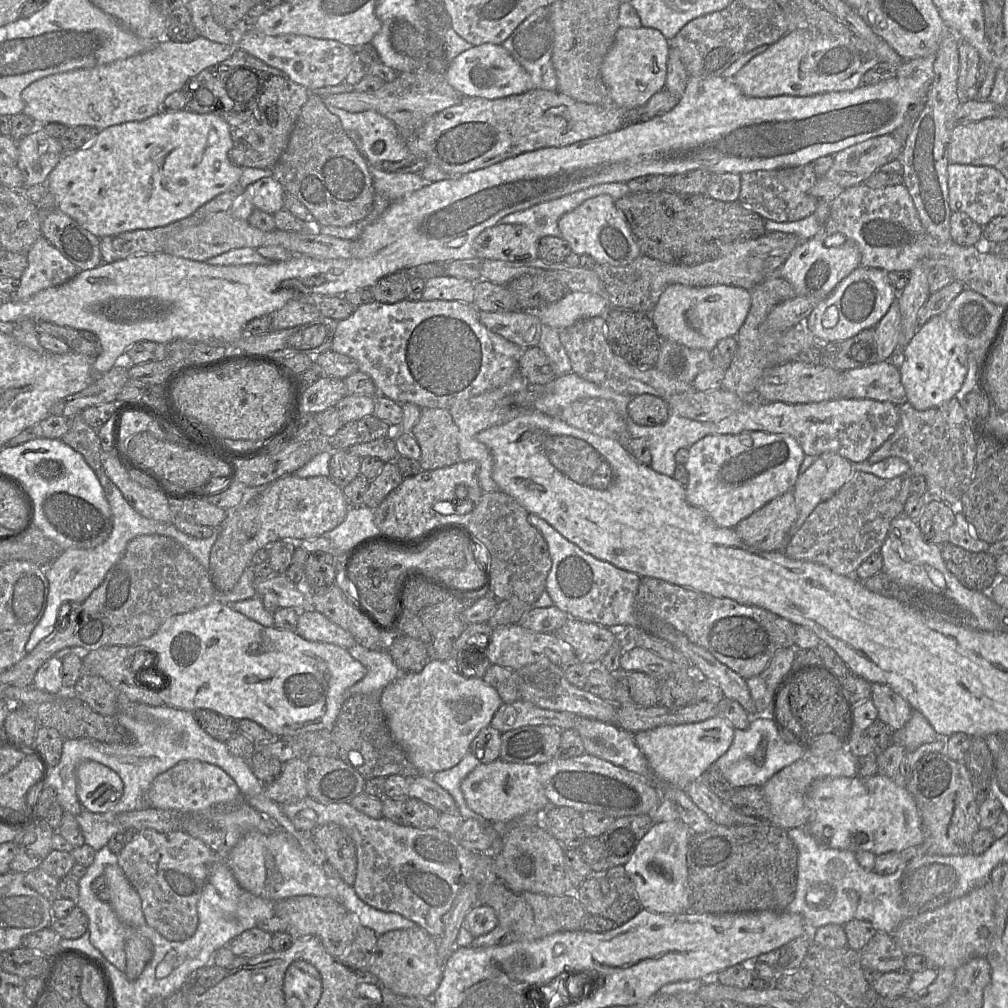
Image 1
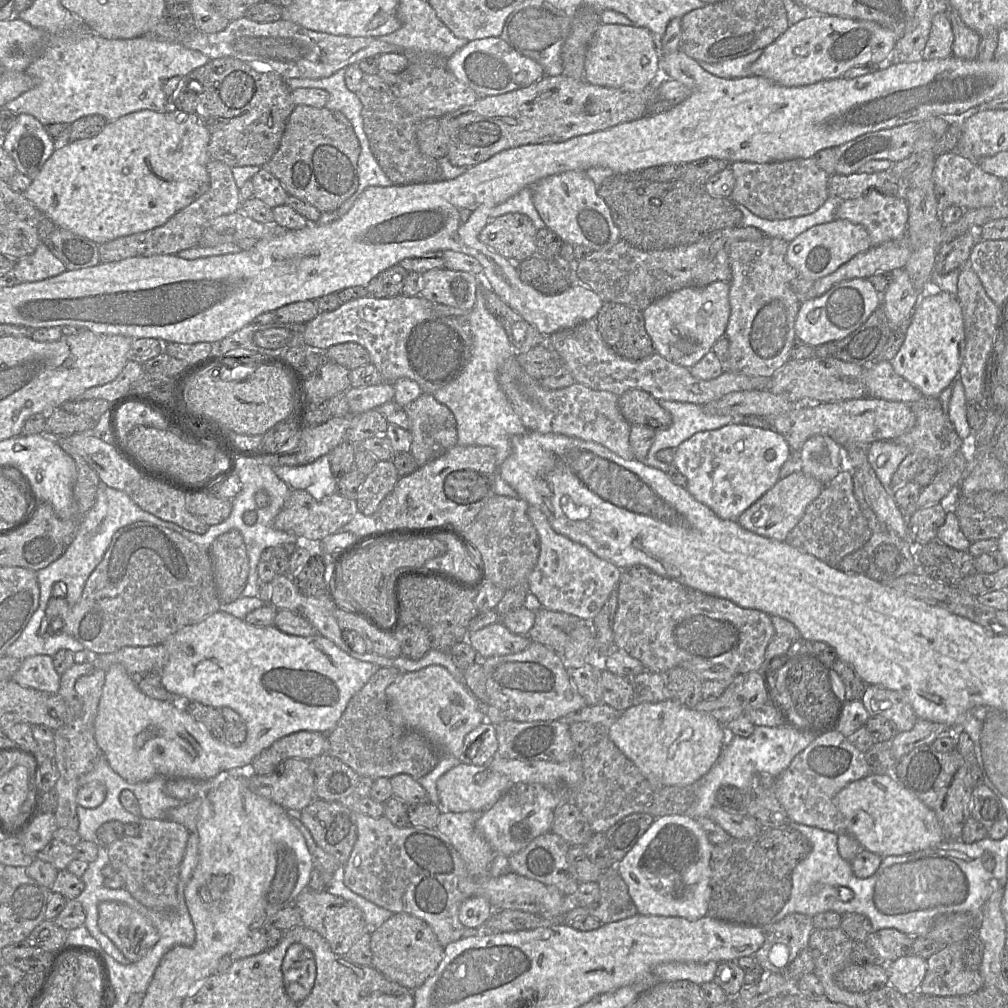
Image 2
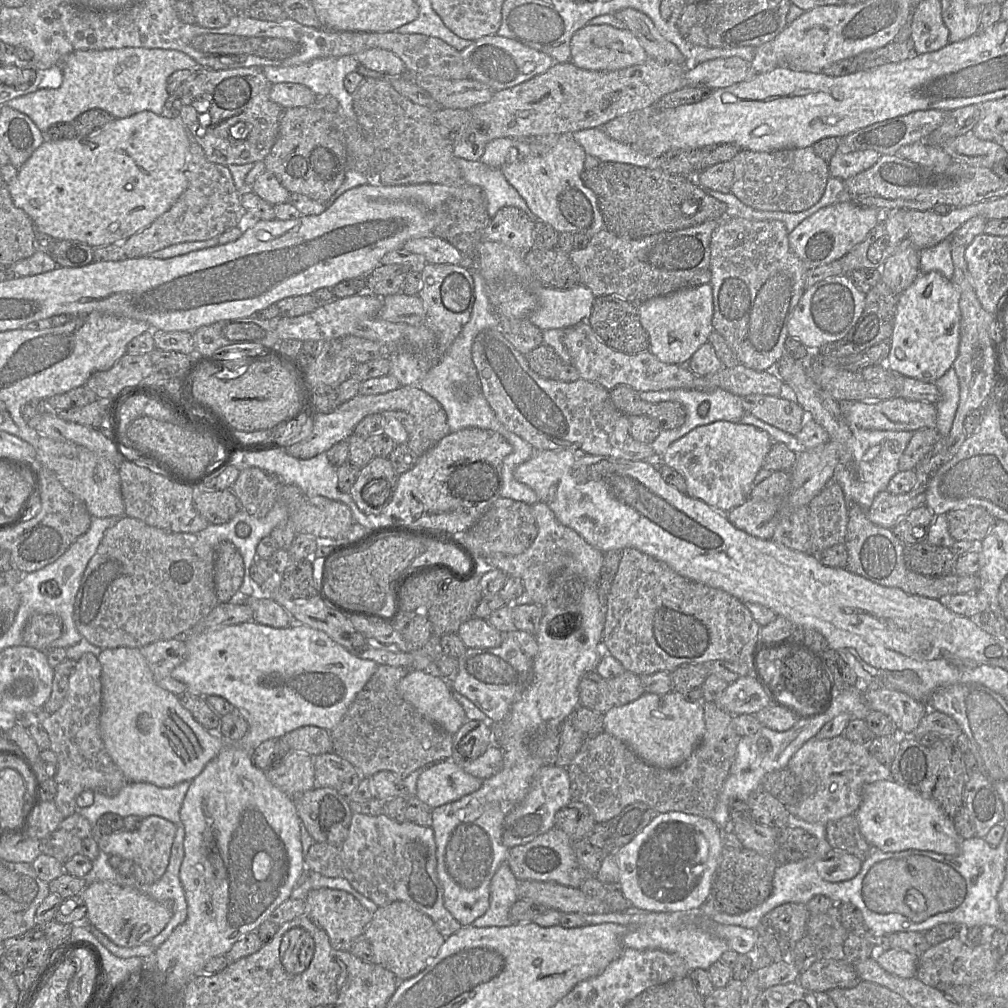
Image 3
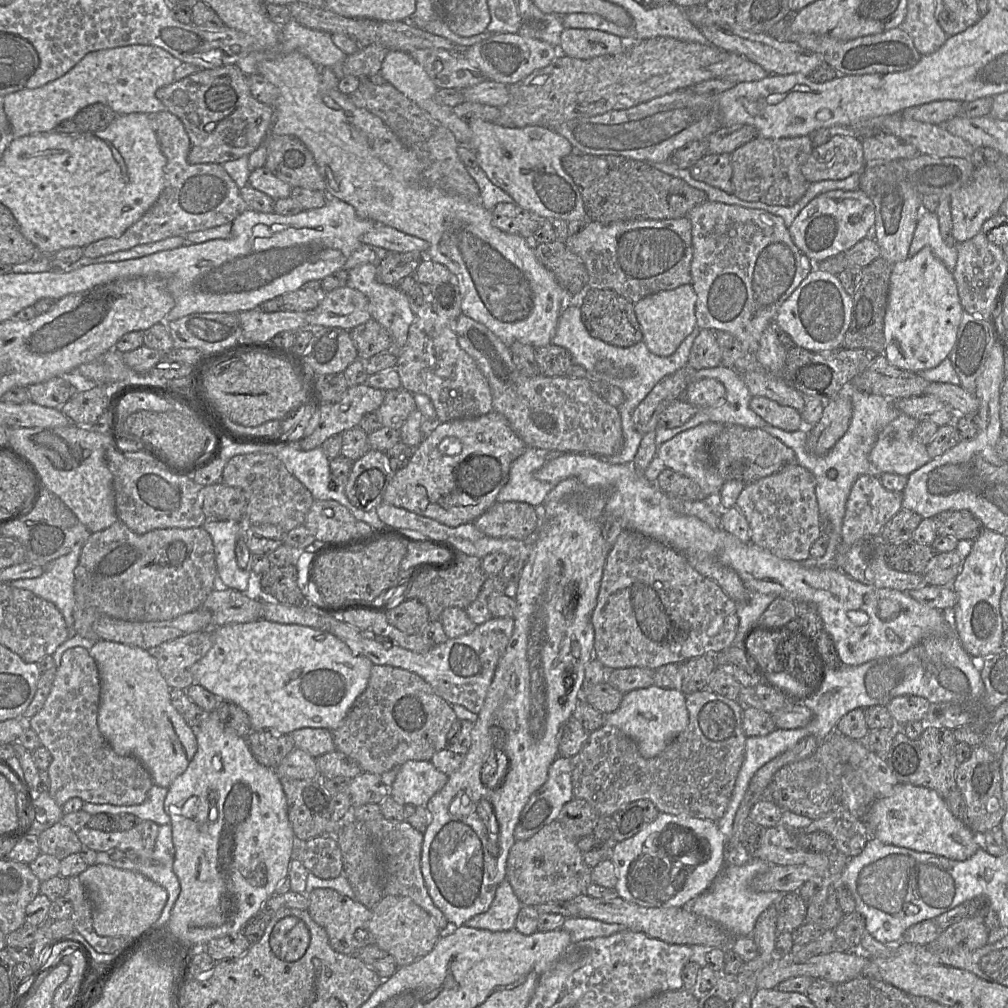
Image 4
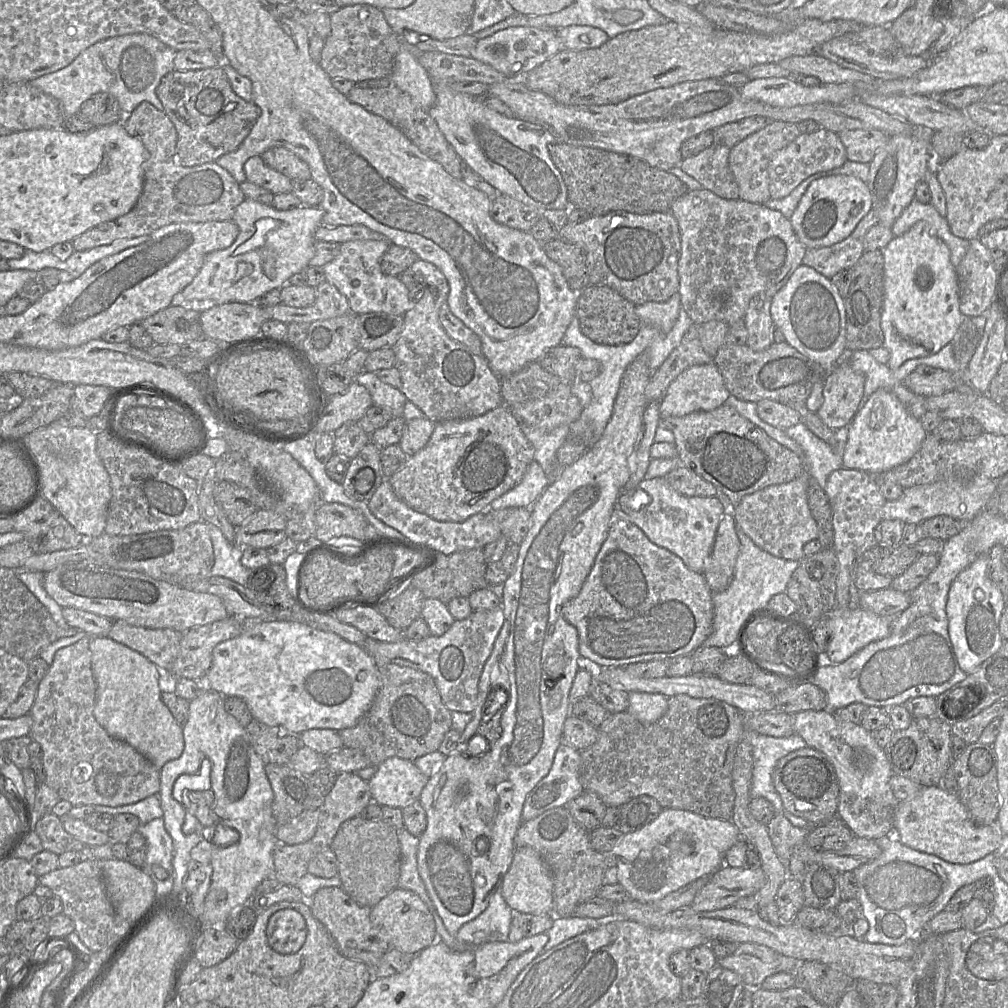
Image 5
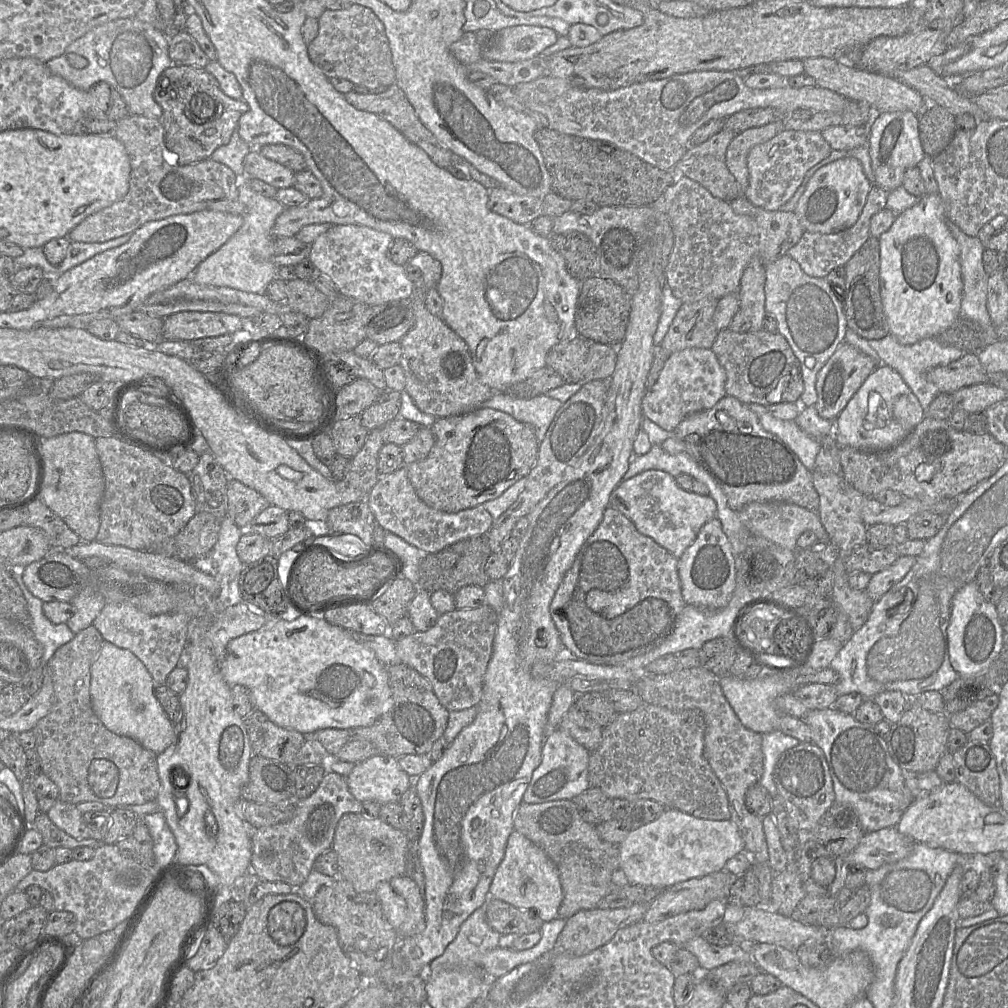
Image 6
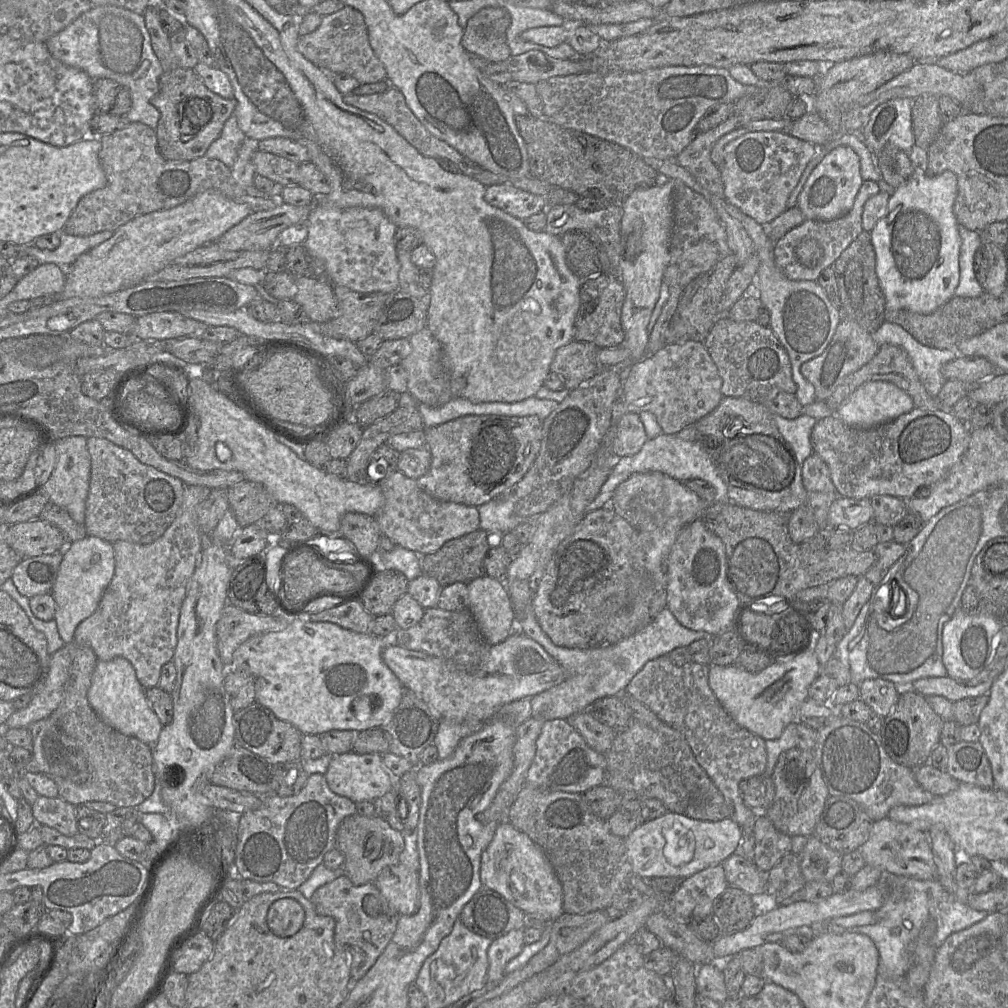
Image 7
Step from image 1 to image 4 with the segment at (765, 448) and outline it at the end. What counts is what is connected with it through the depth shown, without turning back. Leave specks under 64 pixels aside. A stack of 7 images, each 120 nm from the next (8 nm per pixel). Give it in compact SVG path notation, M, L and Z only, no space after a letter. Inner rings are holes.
M717 422L702 423L692 429L677 434L657 447L656 456L661 459L666 468L690 478L710 497L720 492L725 481L719 475L711 455L711 443L721 434L725 424Z

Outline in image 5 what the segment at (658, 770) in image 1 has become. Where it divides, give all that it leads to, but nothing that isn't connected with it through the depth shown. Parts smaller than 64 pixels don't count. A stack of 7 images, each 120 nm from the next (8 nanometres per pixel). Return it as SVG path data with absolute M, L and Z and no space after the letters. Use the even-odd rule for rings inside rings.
M630 692L625 712L638 721L651 724L658 721L668 709L668 697L658 693Z

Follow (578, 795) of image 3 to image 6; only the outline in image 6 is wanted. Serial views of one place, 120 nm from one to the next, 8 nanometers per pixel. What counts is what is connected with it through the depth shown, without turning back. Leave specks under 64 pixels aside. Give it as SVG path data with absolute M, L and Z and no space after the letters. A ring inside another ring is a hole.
M642 704L638 709L618 714L602 730L599 747L590 752L590 787L599 788L611 799L651 799L666 809L677 809L691 816L708 820L730 820L727 793L704 756L705 719L694 709L672 711L664 707Z

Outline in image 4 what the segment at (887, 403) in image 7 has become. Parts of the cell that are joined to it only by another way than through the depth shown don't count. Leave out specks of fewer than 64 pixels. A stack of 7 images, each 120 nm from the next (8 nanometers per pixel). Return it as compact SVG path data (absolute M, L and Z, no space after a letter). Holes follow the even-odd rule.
M905 431L879 437L869 454L870 462L880 474L909 476L930 459L927 445Z

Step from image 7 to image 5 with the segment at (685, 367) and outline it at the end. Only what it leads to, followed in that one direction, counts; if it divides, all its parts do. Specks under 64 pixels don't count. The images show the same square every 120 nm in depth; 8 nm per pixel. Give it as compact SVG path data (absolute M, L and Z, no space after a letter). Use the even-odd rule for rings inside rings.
M714 362L694 365L680 373L669 385L666 394L659 402L661 419L679 417L696 411L714 410L723 405L730 392L724 378Z

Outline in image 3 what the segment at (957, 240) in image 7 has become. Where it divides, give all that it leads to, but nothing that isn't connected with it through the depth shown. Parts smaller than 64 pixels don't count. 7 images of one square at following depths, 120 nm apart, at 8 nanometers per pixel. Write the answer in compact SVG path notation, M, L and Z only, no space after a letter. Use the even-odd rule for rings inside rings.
M936 271L921 272L915 281L898 295L893 333L890 337L891 349L884 365L903 376L935 383L956 360L960 345L960 293L951 280Z

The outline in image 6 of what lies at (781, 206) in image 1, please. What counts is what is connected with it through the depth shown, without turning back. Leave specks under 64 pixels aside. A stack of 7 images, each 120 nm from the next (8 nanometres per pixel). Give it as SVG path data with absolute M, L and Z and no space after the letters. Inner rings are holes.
M775 121L763 126L747 129L733 137L725 155L727 169L736 179L741 196L749 184L747 158L750 150L761 143L767 142L784 131L783 121Z

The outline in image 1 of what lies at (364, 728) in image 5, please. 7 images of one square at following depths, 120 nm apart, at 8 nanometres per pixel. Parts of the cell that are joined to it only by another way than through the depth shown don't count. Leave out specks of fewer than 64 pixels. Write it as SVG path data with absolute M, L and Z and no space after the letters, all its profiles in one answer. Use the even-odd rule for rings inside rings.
M380 693L357 694L347 698L331 728L331 737L339 749L339 758L356 769L366 780L392 775L407 778L421 775L390 733L381 707Z

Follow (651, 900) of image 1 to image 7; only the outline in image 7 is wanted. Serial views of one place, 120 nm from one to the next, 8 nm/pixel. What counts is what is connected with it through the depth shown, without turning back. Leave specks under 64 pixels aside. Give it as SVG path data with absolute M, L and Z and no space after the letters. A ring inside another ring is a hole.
M666 812L657 819L641 823L625 838L625 847L635 875L646 880L656 877L685 879L708 867L722 864L738 852L741 841L741 827L730 817L701 821Z

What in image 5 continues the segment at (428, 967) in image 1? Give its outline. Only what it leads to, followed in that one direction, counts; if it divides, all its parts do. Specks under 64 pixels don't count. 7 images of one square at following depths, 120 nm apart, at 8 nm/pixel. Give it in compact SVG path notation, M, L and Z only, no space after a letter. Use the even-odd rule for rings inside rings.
M396 887L371 909L371 920L386 935L390 946L414 956L437 940L436 923L427 905L413 891Z

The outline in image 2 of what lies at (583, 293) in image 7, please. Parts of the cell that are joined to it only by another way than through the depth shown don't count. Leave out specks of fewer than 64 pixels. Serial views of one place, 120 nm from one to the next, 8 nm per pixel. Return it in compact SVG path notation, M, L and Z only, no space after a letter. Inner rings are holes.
M604 302L595 319L602 341L618 356L640 361L655 353L642 311L620 303Z

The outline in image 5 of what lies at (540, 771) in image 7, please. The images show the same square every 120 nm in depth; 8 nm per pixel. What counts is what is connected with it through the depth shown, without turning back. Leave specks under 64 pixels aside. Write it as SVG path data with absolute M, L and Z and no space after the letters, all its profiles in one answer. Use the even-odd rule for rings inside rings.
M562 742L557 748L549 773L527 795L522 822L544 812L563 807L584 792L579 778L580 751Z

